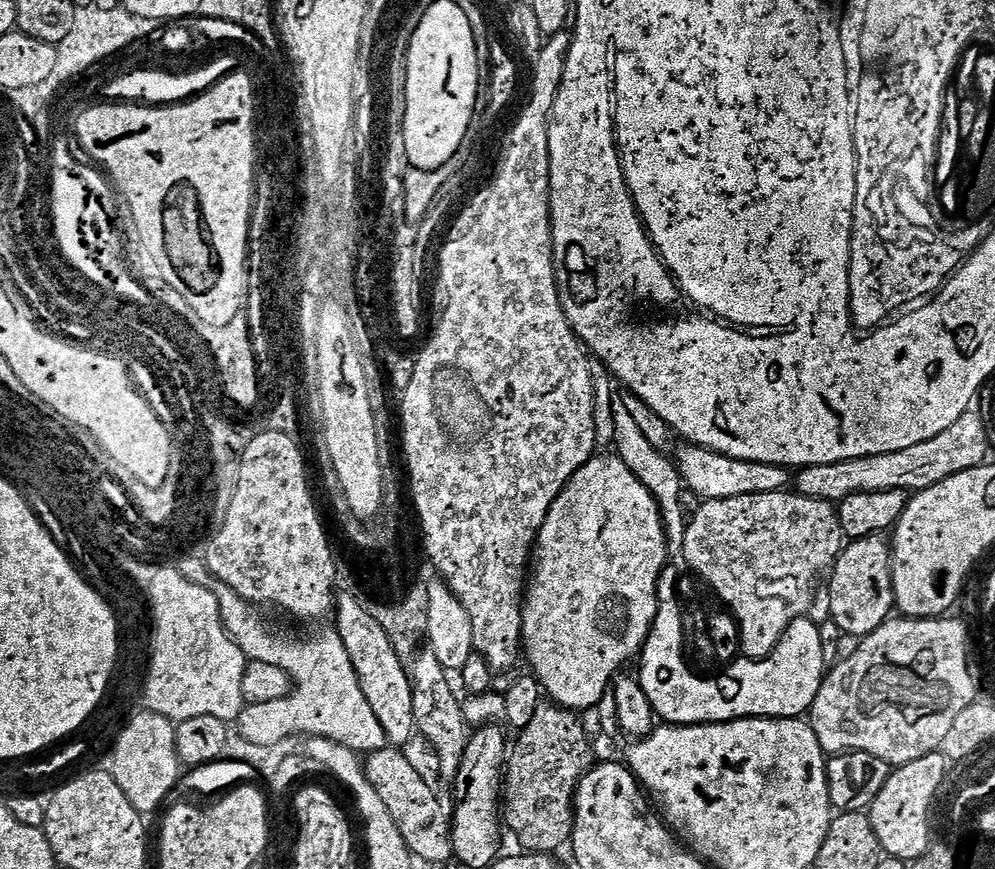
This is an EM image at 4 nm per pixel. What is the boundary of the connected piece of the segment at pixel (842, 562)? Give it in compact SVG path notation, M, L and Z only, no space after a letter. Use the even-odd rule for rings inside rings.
M873 534L845 543L830 568L832 581L828 584L828 612L833 622L848 636L868 636L889 619L894 608L890 548L880 539L879 535Z

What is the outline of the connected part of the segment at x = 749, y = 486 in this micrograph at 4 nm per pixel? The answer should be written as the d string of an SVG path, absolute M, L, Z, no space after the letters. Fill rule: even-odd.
M699 446L684 447L688 448L682 449L674 456L680 478L688 492L697 492L704 500L734 498L755 492L778 492L789 487L790 472L787 467L778 464L756 464L753 460L735 460L734 457L724 456L721 452L711 452L710 449Z

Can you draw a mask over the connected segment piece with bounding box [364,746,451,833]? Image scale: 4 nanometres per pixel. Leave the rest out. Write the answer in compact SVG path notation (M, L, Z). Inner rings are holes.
M385 746L380 750L371 752L367 755L364 765L367 778L382 797L382 801L386 804L402 833L406 830L428 830L428 828L430 830L451 830L448 810L445 810L436 796L432 788L434 786L419 774L415 763L401 749Z

